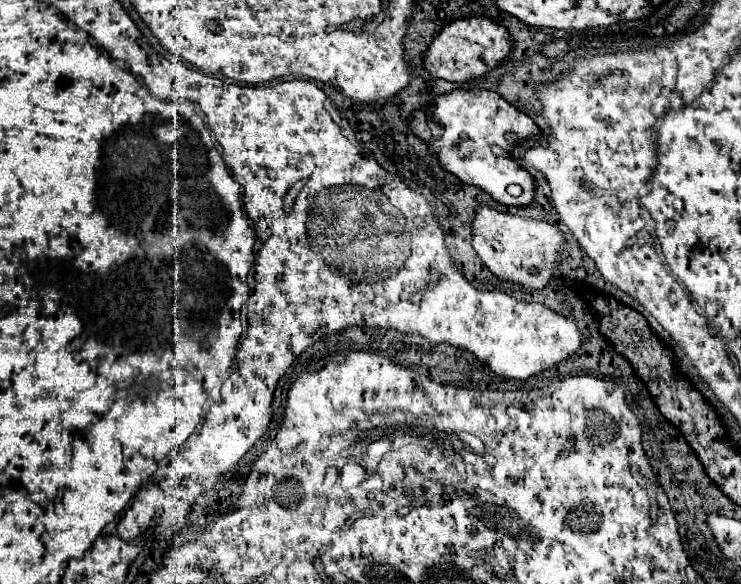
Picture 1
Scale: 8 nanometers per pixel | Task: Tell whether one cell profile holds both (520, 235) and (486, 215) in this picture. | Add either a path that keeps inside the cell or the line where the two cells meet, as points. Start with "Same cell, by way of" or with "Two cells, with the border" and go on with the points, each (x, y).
Same cell, by way of (501, 229)

